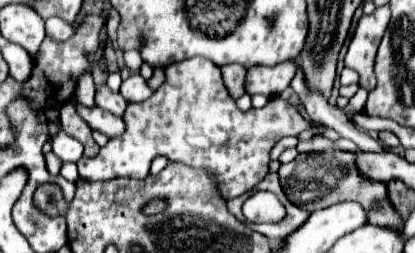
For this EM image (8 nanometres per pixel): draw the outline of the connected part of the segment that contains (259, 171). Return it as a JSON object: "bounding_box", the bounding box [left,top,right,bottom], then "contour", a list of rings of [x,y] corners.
{"bounding_box":[77,58,320,188],"contour":[[[188,58],[184,62],[176,62],[172,66],[164,68],[166,80],[164,84],[144,102],[130,102],[124,112],[124,134],[110,138],[104,148],[100,148],[100,154],[96,158],[82,157],[78,160],[77,168],[80,180],[84,182],[96,182],[96,180],[110,180],[118,176],[126,178],[146,178],[150,164],[156,156],[166,156],[172,162],[184,162],[192,168],[206,170],[212,174],[216,188],[218,186],[256,186],[266,174],[268,174],[268,162],[270,162],[270,150],[276,146],[276,142],[284,136],[298,136],[300,132],[308,128],[318,128],[320,124],[314,124],[286,100],[272,98],[268,104],[260,110],[248,110],[242,112],[236,108],[236,102],[230,98],[220,68],[214,62],[208,62],[206,58]]]}

